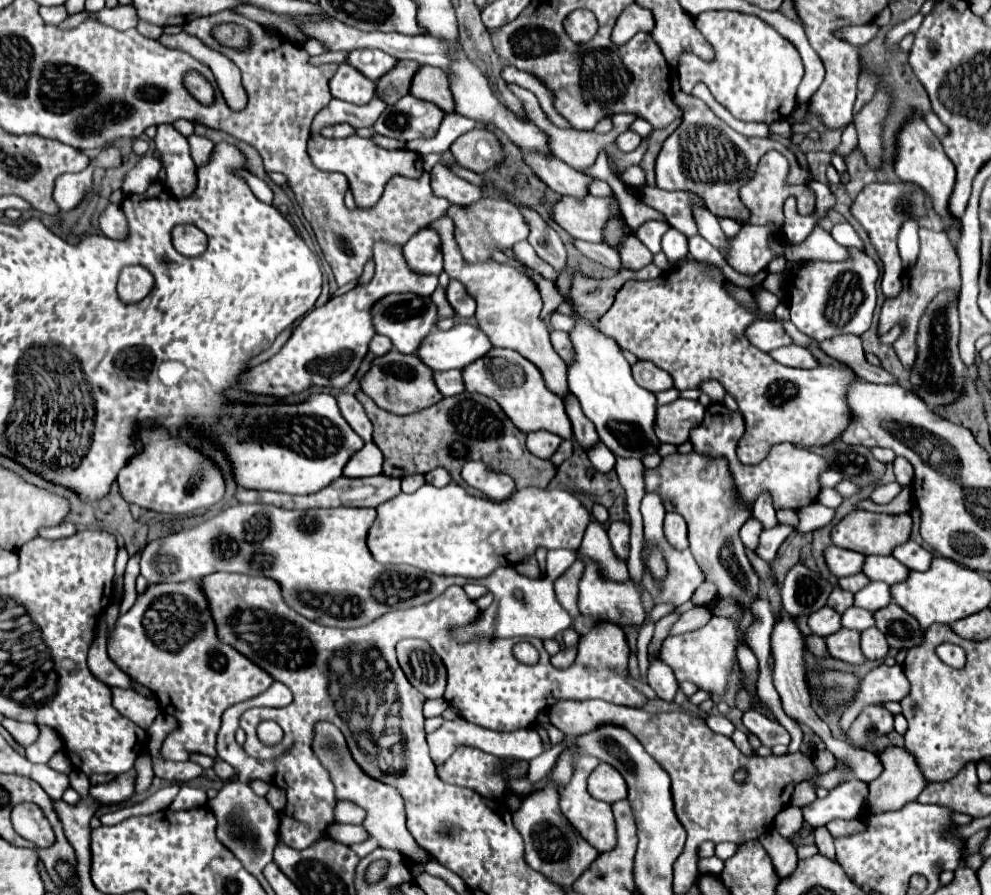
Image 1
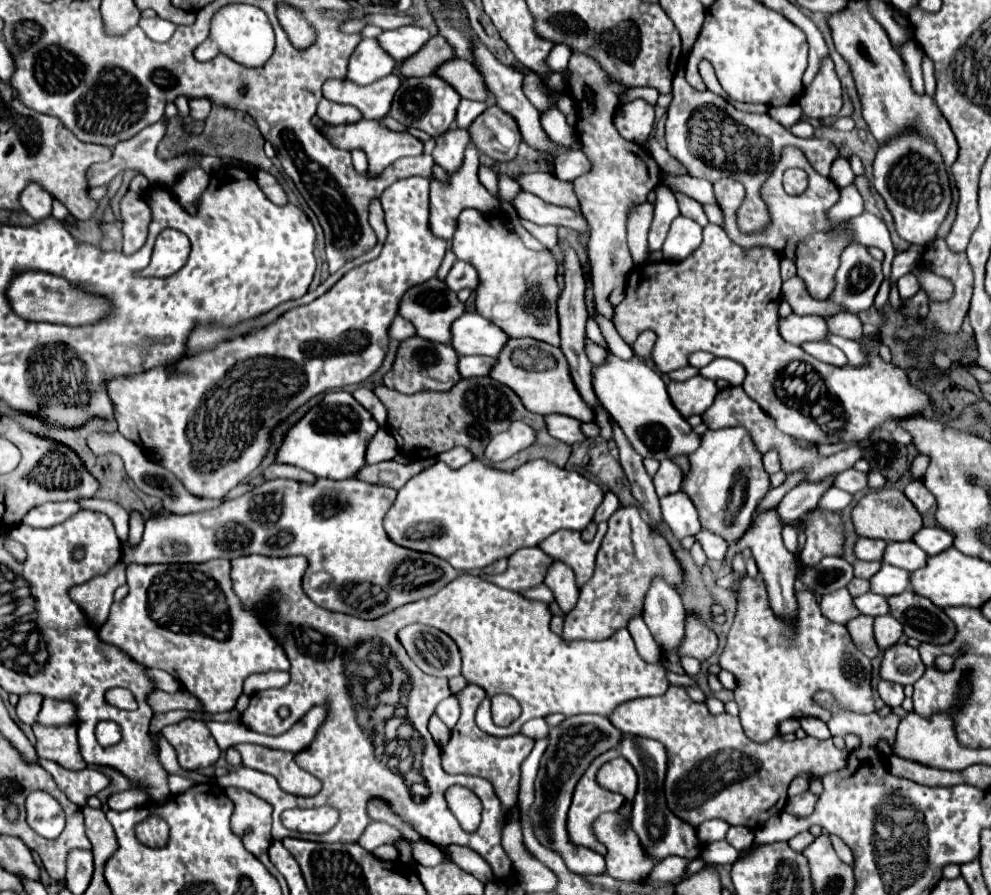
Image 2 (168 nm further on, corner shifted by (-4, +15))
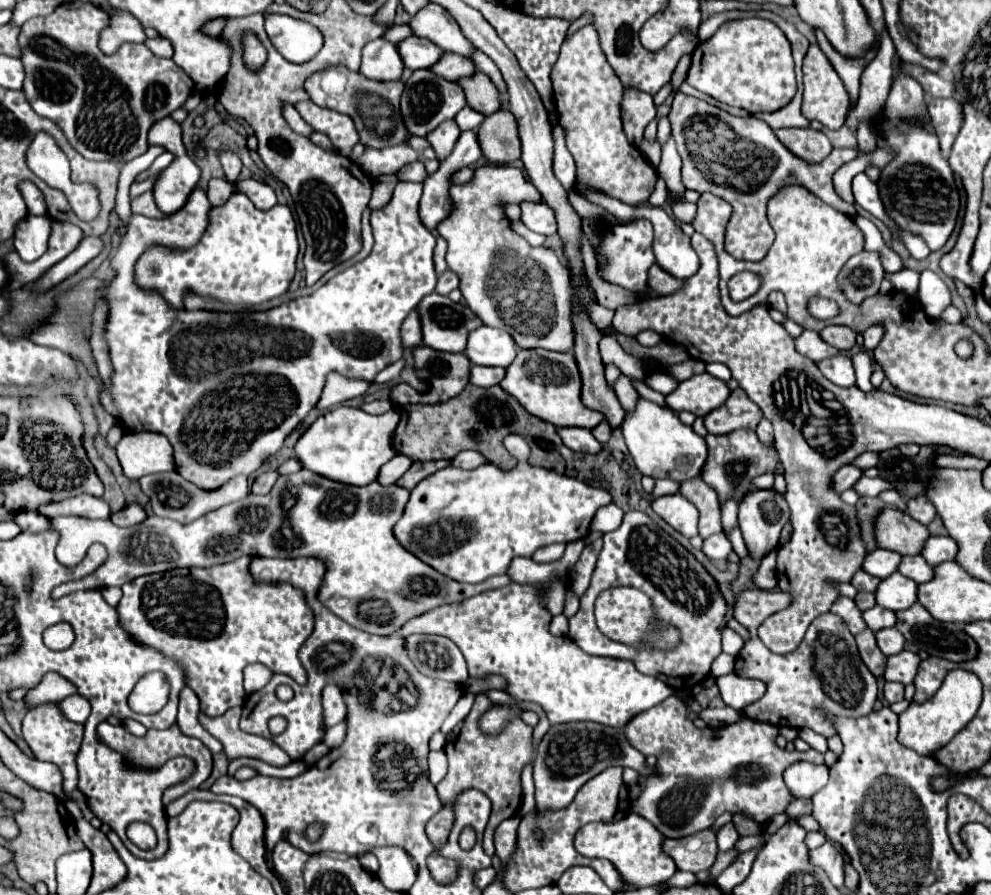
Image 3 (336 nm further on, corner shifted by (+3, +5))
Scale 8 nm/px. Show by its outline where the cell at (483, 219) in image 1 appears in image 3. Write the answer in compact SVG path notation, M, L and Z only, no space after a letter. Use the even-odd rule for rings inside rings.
M522 202L522 222L526 224L526 228L530 228L532 232L544 234L544 236L552 236L556 234L556 220L554 220L554 212L550 206L544 206L544 202Z

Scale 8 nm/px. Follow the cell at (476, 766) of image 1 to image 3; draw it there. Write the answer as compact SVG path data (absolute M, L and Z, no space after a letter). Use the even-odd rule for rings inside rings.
M478 694L474 700L474 706L470 714L446 736L446 756L448 756L448 774L444 780L436 786L440 790L440 798L448 804L442 812L438 812L426 826L426 834L432 840L434 846L442 846L448 838L448 832L454 822L454 814L450 810L450 802L458 796L460 790L466 788L478 788L482 790L490 802L492 802L492 816L484 832L484 852L488 856L494 856L494 830L496 826L520 812L522 804L522 786L520 786L520 772L524 764L532 760L532 728L526 726L522 720L510 722L510 726L498 734L498 736L486 736L478 730L478 718L490 708L490 700L484 694Z

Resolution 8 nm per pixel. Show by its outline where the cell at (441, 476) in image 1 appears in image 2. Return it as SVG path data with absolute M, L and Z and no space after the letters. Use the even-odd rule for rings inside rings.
M457 446L457 448L451 448L449 452L443 452L441 456L439 456L439 460L443 460L445 464L449 464L451 468L461 468L461 466L465 466L467 462L471 462L475 456L467 450L467 448L463 448L463 446Z

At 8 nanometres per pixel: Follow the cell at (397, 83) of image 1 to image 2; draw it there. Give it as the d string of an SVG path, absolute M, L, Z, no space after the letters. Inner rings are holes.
M433 36L427 42L427 48L423 48L423 52L417 52L415 56L411 56L411 60L405 60L401 64L401 72L403 76L431 76L435 74L435 70L453 60L455 58L455 50L453 46L443 40L443 36Z

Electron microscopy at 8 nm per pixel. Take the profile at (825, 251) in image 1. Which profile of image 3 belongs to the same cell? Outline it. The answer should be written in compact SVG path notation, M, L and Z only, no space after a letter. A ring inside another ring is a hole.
M904 268L904 270L896 272L896 274L888 274L886 272L884 278L890 280L896 290L900 290L904 294L914 294L918 290L918 278L920 278L920 274L916 270L906 270Z

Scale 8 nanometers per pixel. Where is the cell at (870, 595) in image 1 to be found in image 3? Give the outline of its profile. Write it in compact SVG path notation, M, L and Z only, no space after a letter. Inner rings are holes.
M898 572L890 574L880 582L876 588L876 604L888 608L888 610L904 610L910 608L918 598L916 598L916 588L918 584Z

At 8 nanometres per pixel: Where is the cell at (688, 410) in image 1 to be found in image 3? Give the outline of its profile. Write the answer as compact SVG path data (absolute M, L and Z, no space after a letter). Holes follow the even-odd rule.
M704 372L686 382L680 382L678 388L666 396L666 404L674 412L688 410L696 416L706 416L718 408L728 398L728 394L730 390L726 388L726 382Z

